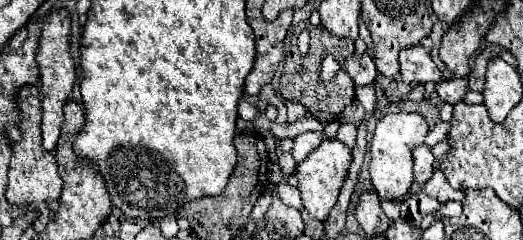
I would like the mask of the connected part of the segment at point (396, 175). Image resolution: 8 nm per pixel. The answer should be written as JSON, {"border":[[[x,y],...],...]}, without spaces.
{"border":[[[388,113],[374,131],[370,145],[370,177],[380,199],[402,199],[412,185],[412,151],[424,143],[430,127],[418,113]]]}

